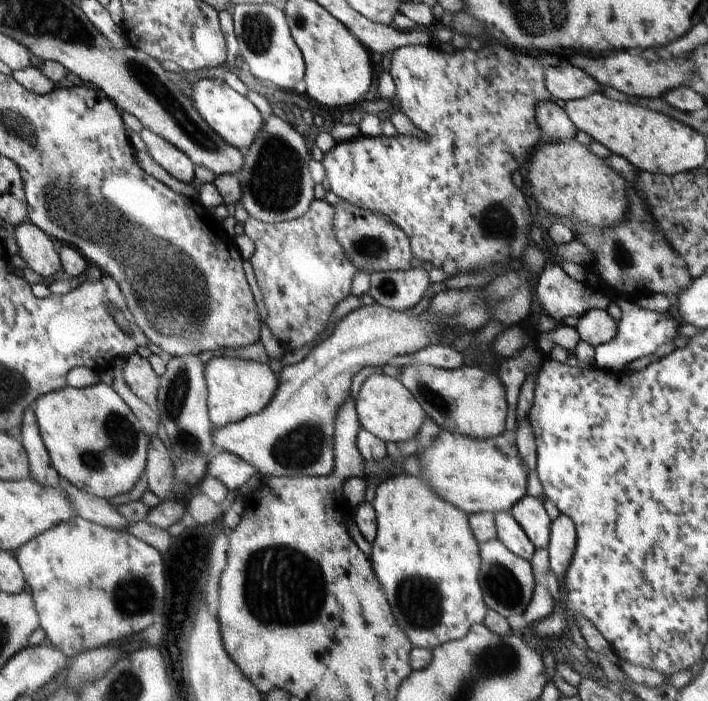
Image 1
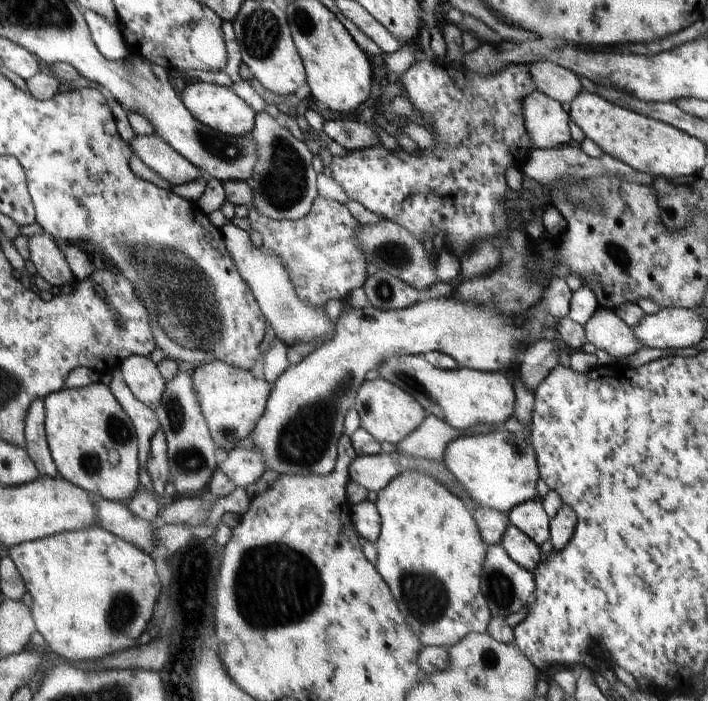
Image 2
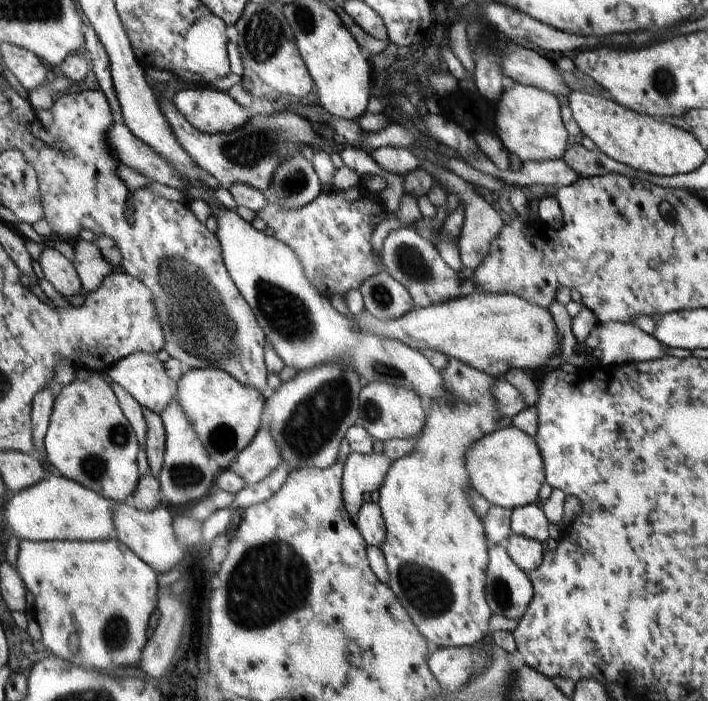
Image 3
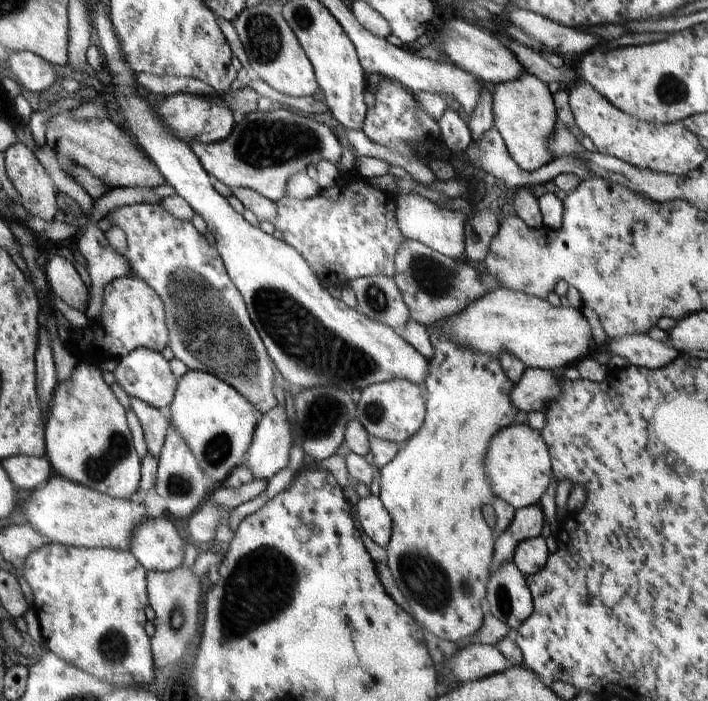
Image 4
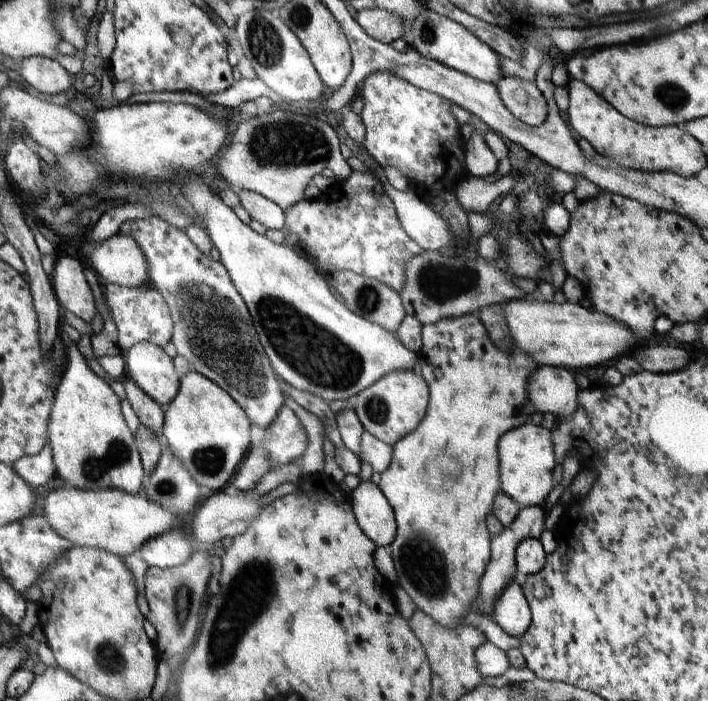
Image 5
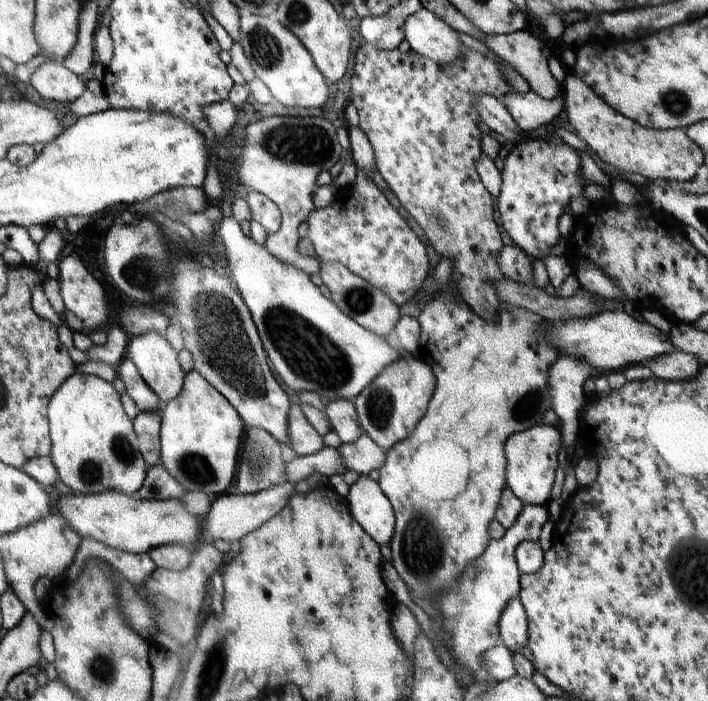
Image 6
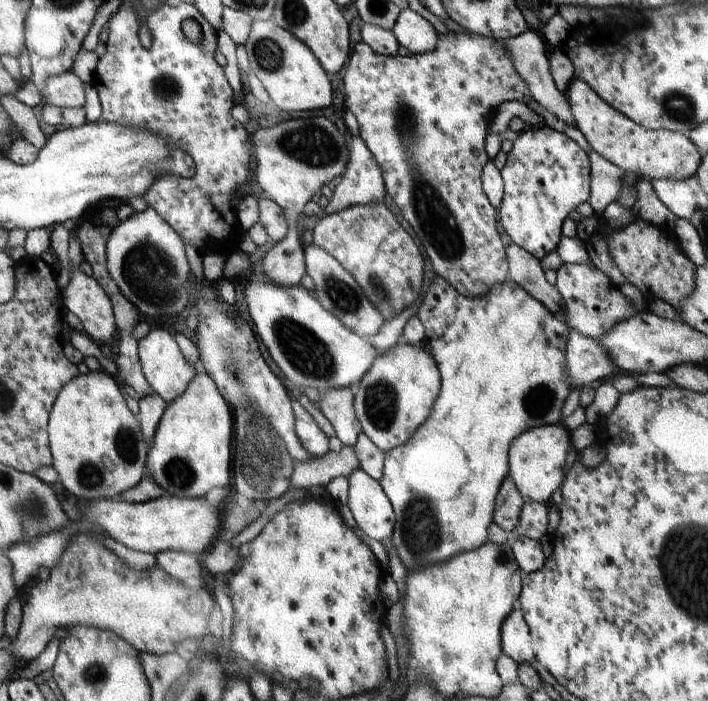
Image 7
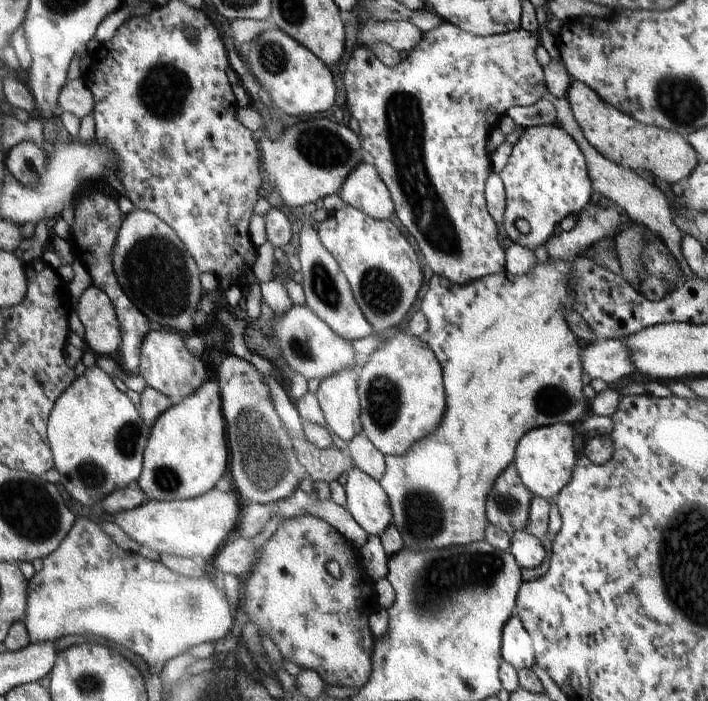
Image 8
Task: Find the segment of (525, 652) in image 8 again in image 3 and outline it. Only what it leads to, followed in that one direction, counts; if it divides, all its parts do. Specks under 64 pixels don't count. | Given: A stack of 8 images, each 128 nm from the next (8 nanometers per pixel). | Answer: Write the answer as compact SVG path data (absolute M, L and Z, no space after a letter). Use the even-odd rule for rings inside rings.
M503 544L488 550L485 595L492 613L519 621L533 599L526 573L510 558Z

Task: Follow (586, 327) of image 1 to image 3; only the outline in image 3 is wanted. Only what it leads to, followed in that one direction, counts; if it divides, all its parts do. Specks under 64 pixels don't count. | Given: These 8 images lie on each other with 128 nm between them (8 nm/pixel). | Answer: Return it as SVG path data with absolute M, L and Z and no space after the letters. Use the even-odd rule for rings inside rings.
M598 323L599 346L597 354L604 366L623 365L626 363L645 363L662 358L666 353L667 347L664 346L656 337L646 333L632 323Z

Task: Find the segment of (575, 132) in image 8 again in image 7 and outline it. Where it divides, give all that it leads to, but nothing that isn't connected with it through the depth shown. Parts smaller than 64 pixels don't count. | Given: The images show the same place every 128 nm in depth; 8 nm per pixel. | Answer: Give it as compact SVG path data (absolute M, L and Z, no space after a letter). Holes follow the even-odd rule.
M526 31L517 37L510 37L509 39L503 40L503 45L507 55L513 62L515 71L525 80L528 85L529 91L531 92L531 98L539 102L548 112L558 116L562 122L566 122L568 126L577 128L575 118L573 117L569 100L565 97L565 93L558 91L552 75L550 75L550 69L548 65L549 56L545 56L544 52L551 51L547 43L540 34L536 31ZM592 148L587 155L591 164L591 191L587 202L594 212L602 214L606 206L620 196L626 173Z

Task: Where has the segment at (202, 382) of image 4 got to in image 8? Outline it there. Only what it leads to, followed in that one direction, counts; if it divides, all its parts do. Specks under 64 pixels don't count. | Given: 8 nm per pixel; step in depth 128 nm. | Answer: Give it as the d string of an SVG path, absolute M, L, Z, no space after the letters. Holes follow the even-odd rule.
M206 381L194 394L175 402L152 424L151 433L143 452L143 467L135 485L146 495L147 501L173 501L193 499L213 489L225 474L228 464L226 421L221 407L219 384Z

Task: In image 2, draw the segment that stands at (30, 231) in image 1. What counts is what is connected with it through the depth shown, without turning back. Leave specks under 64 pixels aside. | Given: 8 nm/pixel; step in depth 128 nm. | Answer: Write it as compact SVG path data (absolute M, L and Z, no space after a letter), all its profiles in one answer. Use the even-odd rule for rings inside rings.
M38 234L29 238L30 260L36 266L38 274L49 282L55 290L68 286L76 281L66 257L58 249L48 234Z

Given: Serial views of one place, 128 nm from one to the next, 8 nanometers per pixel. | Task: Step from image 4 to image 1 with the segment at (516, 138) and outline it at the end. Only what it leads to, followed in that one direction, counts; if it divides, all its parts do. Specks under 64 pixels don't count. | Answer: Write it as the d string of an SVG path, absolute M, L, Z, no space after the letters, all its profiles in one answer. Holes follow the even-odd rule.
M540 101L536 103L535 121L541 130L542 137L561 142L574 139L578 132L574 123L568 118L566 111L555 101Z

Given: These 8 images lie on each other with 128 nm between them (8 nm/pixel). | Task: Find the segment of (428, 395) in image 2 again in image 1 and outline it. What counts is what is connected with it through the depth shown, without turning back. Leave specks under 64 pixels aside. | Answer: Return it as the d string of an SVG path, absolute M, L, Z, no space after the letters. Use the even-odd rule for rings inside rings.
M417 362L399 369L397 380L410 390L427 417L441 430L478 440L506 433L506 392L492 372L486 372L480 366L466 365L455 370L442 370Z

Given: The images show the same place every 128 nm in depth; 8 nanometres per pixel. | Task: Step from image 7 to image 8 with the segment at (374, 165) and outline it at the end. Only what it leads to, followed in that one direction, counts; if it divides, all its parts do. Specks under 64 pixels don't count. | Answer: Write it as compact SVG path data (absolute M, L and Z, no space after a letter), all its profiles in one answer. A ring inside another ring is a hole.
M360 163L346 177L338 195L346 205L361 210L374 220L387 221L394 216L395 206L390 191L374 165Z

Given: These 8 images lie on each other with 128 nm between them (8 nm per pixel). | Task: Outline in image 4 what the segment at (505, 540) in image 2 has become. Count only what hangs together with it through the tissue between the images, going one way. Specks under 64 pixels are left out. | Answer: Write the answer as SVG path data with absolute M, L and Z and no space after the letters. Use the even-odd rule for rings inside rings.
M540 535L523 540L516 545L513 563L523 575L532 576L546 566L548 555L545 538Z

